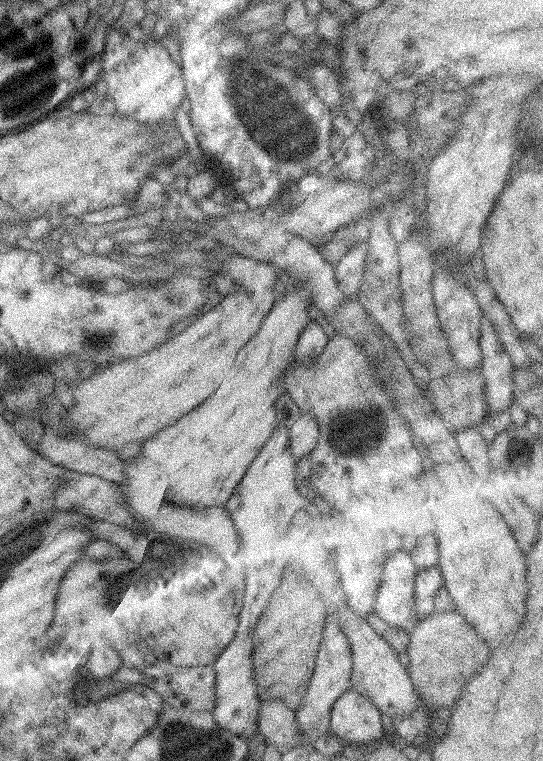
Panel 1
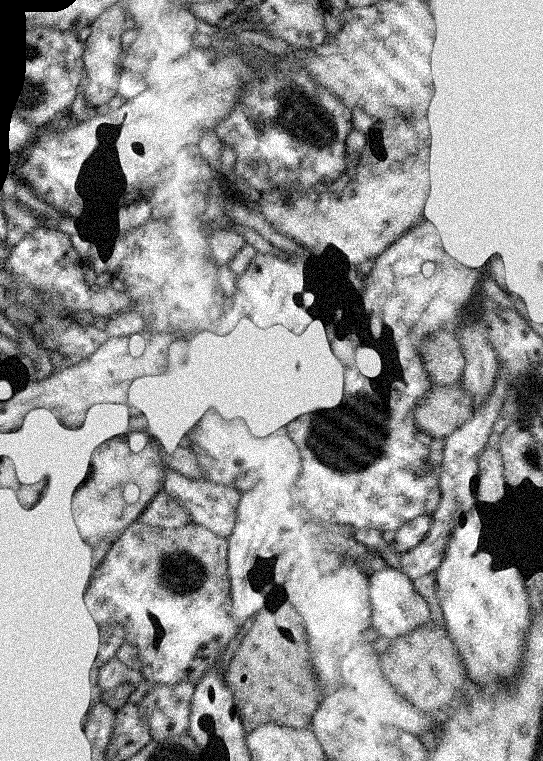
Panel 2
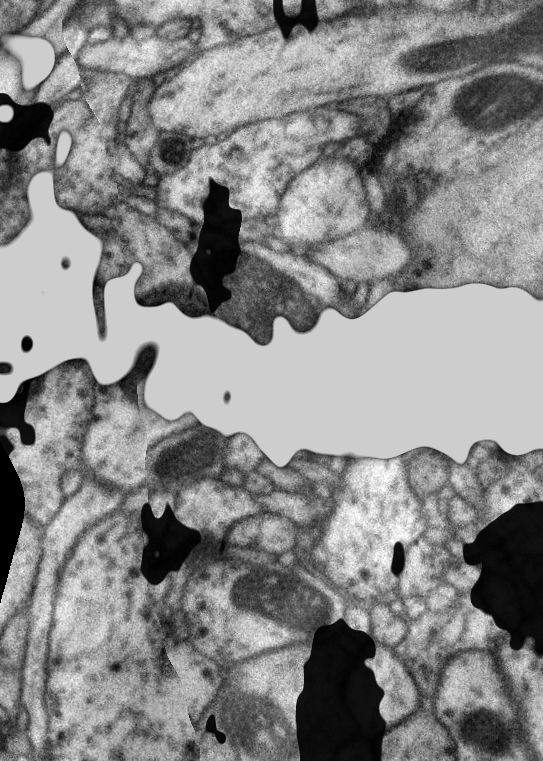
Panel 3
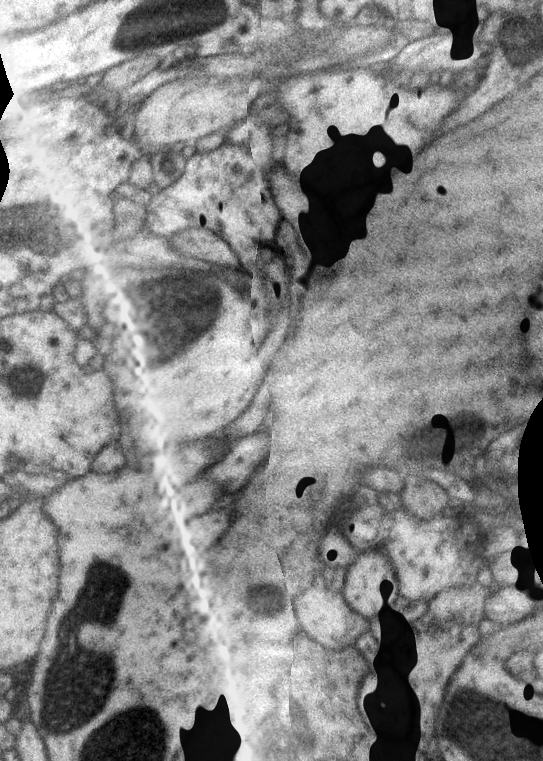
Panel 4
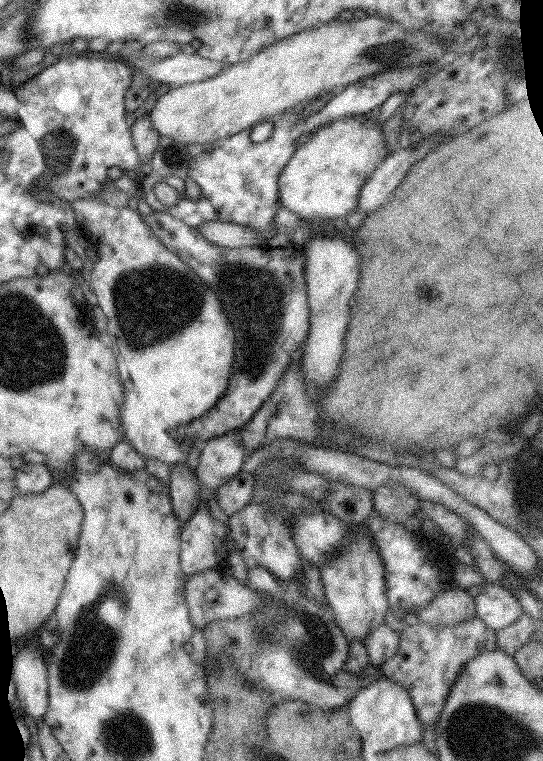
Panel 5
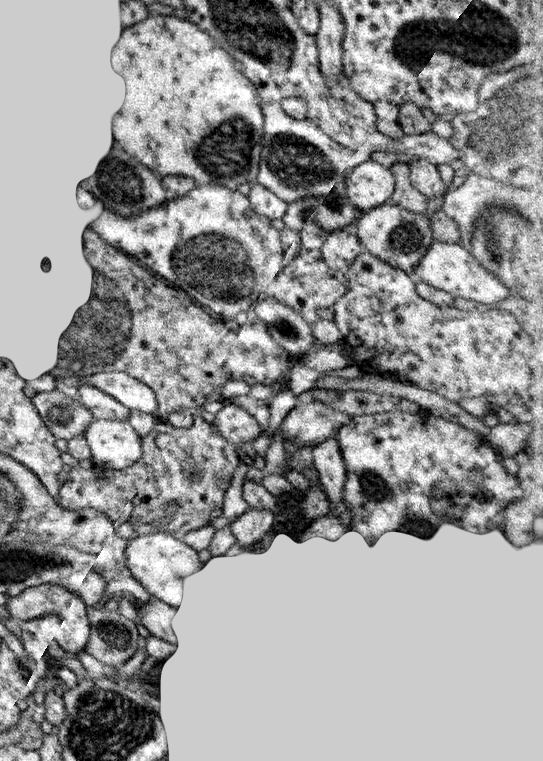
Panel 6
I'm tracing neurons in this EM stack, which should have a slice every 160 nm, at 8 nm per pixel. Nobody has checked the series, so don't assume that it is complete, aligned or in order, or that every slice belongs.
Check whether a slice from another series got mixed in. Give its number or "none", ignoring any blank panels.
6

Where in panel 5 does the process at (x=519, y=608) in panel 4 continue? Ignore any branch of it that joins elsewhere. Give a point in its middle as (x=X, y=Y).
(x=500, y=608)

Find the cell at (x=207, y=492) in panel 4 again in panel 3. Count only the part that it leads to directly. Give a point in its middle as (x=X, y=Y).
(x=248, y=447)

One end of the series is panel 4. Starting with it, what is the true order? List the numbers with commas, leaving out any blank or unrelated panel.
4, 5, 3, 2, 1

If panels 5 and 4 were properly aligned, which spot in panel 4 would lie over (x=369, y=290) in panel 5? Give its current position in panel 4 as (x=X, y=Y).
(x=360, y=294)

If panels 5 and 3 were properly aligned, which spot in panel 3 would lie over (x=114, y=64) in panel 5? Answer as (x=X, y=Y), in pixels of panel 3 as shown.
(x=103, y=71)

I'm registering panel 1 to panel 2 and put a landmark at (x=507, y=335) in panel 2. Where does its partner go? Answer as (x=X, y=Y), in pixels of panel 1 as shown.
(x=496, y=348)

